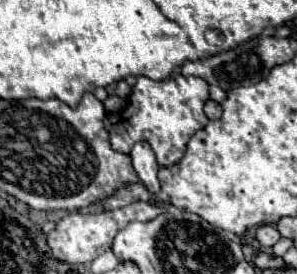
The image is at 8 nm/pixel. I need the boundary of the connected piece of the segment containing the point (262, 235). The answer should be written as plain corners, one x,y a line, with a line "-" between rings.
261,225
261,227
255,231
255,239
259,241
261,247
271,249
271,247
281,239
281,235
279,235
279,231
277,231
273,225

